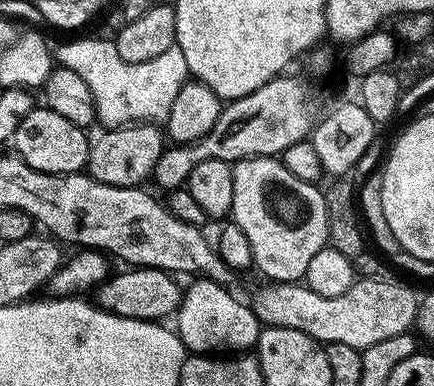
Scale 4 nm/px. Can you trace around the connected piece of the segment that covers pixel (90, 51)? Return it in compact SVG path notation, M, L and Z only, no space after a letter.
M110 38L75 39L72 43L63 43L57 47L57 59L62 66L73 69L85 85L89 85L89 93L93 93L95 102L95 118L107 129L122 129L132 123L149 123L159 125L166 120L173 100L183 83L188 82L189 72L185 65L185 53L176 45L170 47L161 57L153 57L153 61L141 61L141 65L133 65L121 58L117 53L117 45Z

